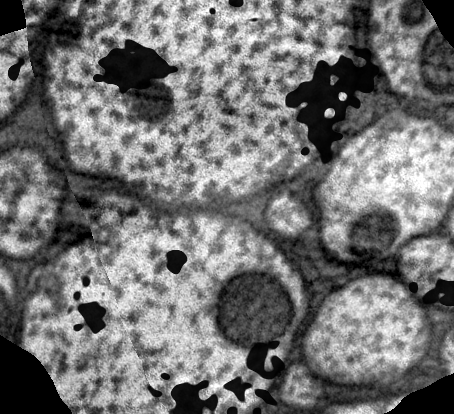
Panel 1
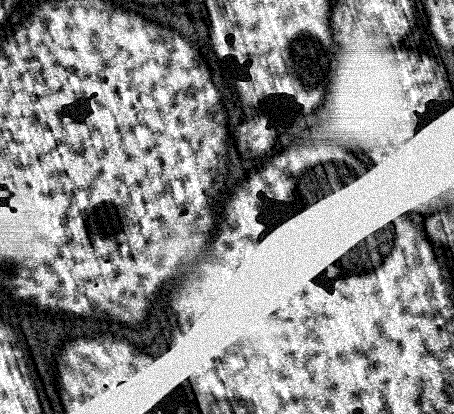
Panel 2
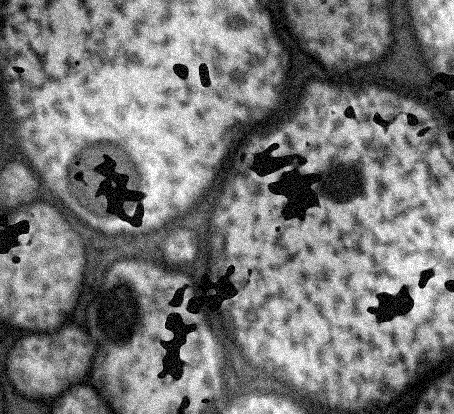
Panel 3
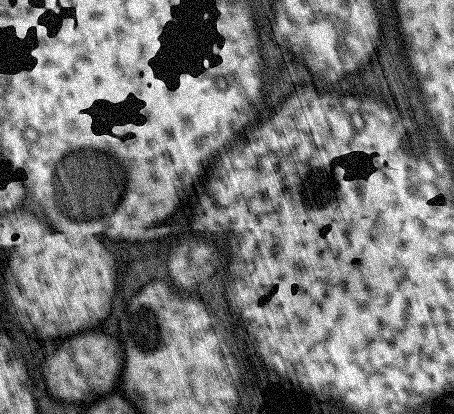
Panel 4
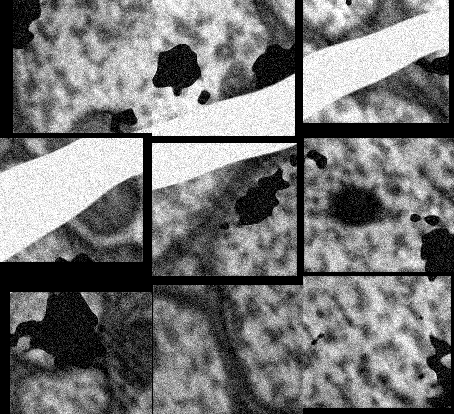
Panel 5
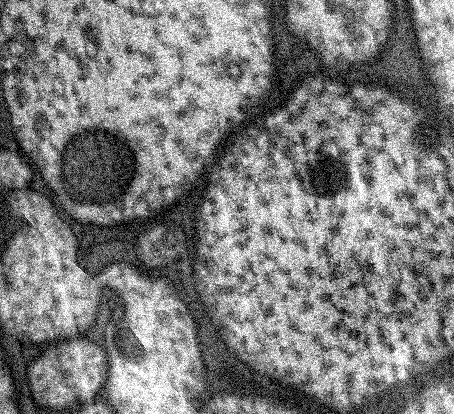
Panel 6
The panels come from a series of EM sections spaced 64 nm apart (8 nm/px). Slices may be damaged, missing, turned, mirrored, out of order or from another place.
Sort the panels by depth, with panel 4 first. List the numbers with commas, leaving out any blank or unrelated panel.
4, 6, 1, 2, 3, 5

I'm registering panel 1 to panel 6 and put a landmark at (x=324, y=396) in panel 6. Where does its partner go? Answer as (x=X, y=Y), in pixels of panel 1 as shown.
(x=347, y=0)

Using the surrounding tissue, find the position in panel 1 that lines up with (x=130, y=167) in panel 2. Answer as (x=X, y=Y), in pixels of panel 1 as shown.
(x=210, y=101)

